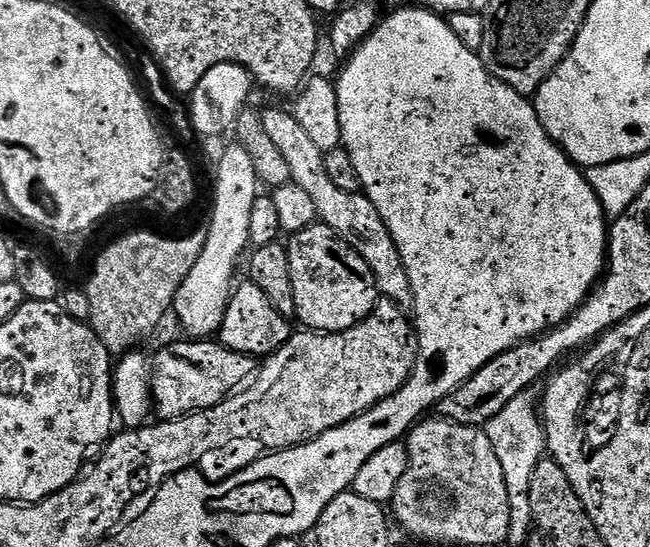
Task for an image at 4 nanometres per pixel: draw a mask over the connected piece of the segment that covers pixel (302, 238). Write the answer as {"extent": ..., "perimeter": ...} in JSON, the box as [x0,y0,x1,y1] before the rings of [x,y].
{"extent":[287,222,381,332],"perimeter":[[[317,222],[287,241],[289,278],[293,284],[295,319],[313,332],[345,332],[361,324],[381,299],[370,266],[330,226]]]}

